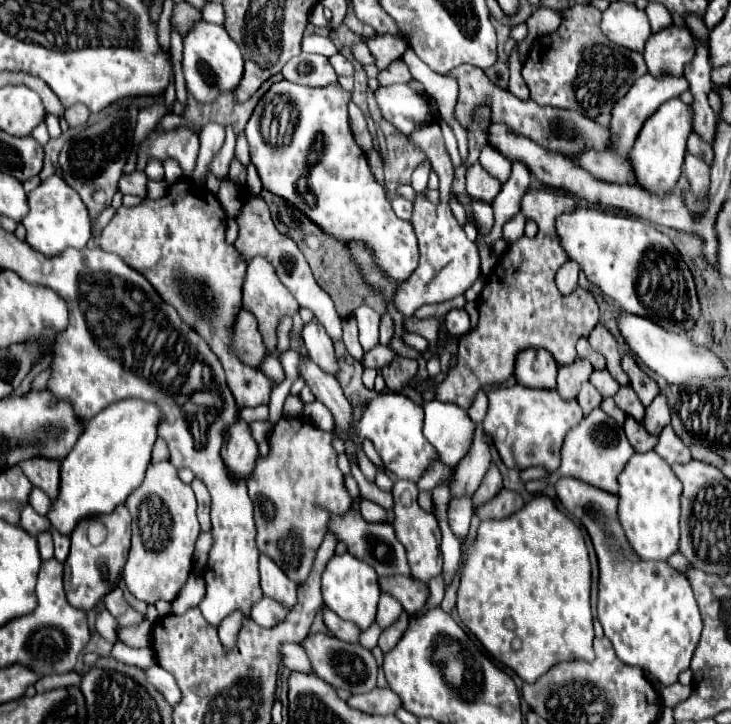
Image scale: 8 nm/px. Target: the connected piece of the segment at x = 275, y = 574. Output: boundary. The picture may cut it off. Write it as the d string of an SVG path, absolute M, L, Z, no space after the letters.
M259 556L259 574L261 574L261 590L265 596L283 602L285 606L295 606L297 584L291 582L285 572L267 556Z

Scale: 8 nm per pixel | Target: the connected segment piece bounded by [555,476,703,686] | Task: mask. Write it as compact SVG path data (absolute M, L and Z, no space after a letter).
M573 476L559 478L555 490L557 490L557 498L561 500L561 504L587 528L587 532L593 540L593 546L595 546L595 552L599 558L597 618L605 630L605 636L611 640L619 660L651 672L663 686L675 684L679 672L689 668L693 650L699 642L699 634L703 628L697 600L693 596L693 588L691 588L689 580L679 570L669 566L667 562L649 562L649 560L641 560L635 554L635 550L631 548L631 544L621 528L619 516L617 516L617 506L619 506L617 494L609 494L609 492L595 488Z

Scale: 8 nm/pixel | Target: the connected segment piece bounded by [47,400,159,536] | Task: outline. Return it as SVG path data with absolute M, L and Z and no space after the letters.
M119 400L107 406L105 410L101 410L95 418L91 418L85 424L85 430L75 442L73 450L67 454L67 458L61 460L59 494L51 502L51 510L47 512L51 528L61 532L63 536L69 536L79 524L79 520L111 514L111 510L123 504L125 498L143 482L147 464L151 460L151 448L153 442L157 440L157 424L159 424L159 408L143 400Z

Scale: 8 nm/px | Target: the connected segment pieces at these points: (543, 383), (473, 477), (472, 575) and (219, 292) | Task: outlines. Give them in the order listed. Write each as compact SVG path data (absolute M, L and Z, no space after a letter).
M531 348L517 354L515 378L527 388L555 388L557 362L543 348Z
M481 426L475 428L473 434L473 442L471 442L471 450L467 452L467 456L459 462L459 466L455 468L455 476L453 476L453 486L451 486L451 494L463 496L469 494L473 496L475 490L479 488L487 468L491 462L491 452L489 452L489 436L485 434L485 430Z
M547 494L533 496L521 510L503 520L483 520L463 568L457 612L489 654L509 666L521 680L535 682L561 660L591 660L591 564L581 528L563 514Z
M181 178L175 184L171 184L167 194L159 200L147 198L141 204L131 206L131 208L121 206L115 212L115 216L111 218L111 222L103 228L103 234L99 238L99 248L105 252L117 254L131 268L145 274L149 278L149 282L155 286L155 290L159 290L159 294L165 298L165 302L175 306L177 312L181 314L181 318L193 330L197 330L197 334L201 334L207 340L207 344L219 356L219 360L225 368L227 384L229 384L239 408L259 406L259 404L269 402L269 394L273 388L271 380L261 370L255 370L255 368L239 362L229 350L227 330L231 326L231 320L235 318L235 312L241 310L241 286L243 286L247 262L241 260L241 256L237 254L237 250L233 250L233 246L225 244L225 212L219 204L217 196L211 190L207 190L205 186L201 186L189 178Z

